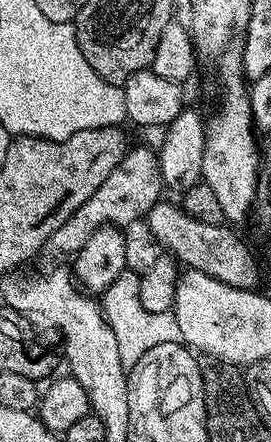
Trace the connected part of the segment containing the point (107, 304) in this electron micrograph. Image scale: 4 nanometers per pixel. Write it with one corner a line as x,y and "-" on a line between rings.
125,271
117,278
117,282
113,282
113,286
101,293
103,315
113,330
113,338
117,338
117,350
121,350
121,366
128,370
139,361
141,354
145,354
145,350
153,350
153,346
161,346
161,342
178,344
183,339
181,326
177,326
171,312
153,314
145,310
139,297
139,278
140,273

